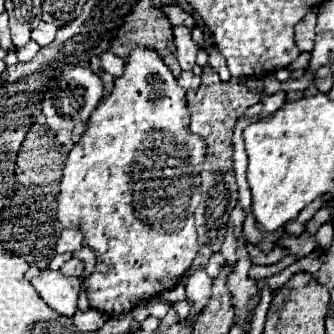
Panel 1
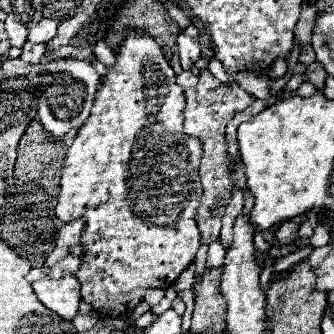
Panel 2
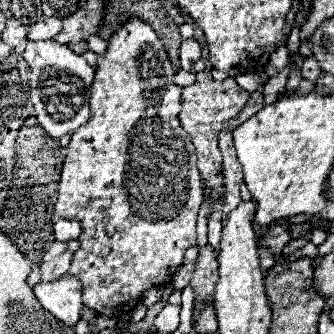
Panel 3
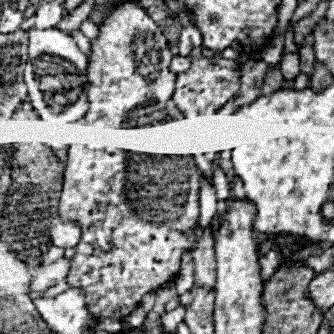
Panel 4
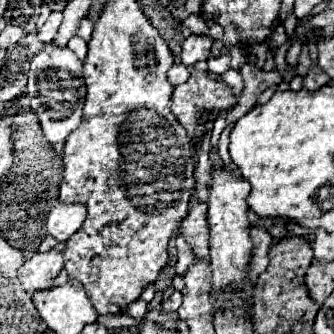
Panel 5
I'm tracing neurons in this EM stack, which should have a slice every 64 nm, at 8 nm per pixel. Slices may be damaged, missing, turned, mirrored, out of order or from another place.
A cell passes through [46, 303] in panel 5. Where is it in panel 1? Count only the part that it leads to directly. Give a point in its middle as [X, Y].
[60, 293]

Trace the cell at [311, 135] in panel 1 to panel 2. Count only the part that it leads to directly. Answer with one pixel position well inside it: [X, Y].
[300, 155]

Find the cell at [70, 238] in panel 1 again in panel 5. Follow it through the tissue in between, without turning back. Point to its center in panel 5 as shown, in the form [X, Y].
[65, 219]

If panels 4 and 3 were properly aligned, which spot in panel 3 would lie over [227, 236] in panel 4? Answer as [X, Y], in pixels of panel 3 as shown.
[226, 225]

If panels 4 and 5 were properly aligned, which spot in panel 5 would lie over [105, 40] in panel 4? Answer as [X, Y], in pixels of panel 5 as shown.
[106, 46]

